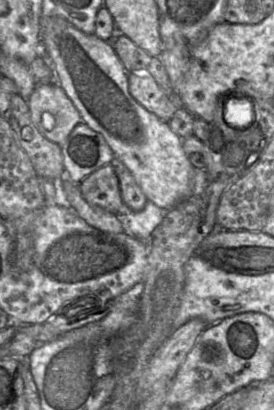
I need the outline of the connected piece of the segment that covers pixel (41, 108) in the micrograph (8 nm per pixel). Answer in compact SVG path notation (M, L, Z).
M56 81L38 84L27 102L33 123L43 136L54 143L64 143L73 129L82 122L79 111Z

